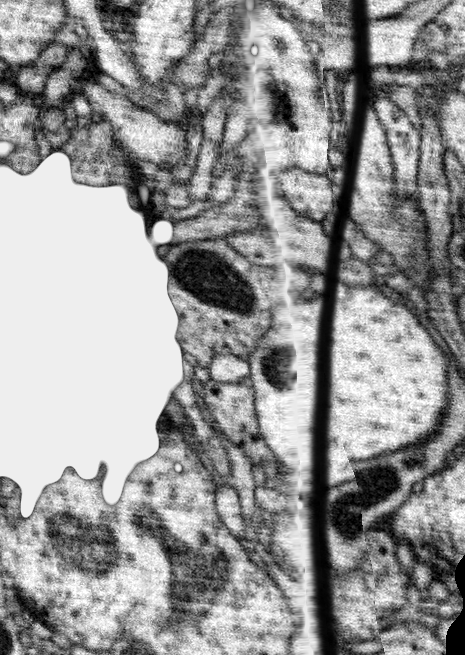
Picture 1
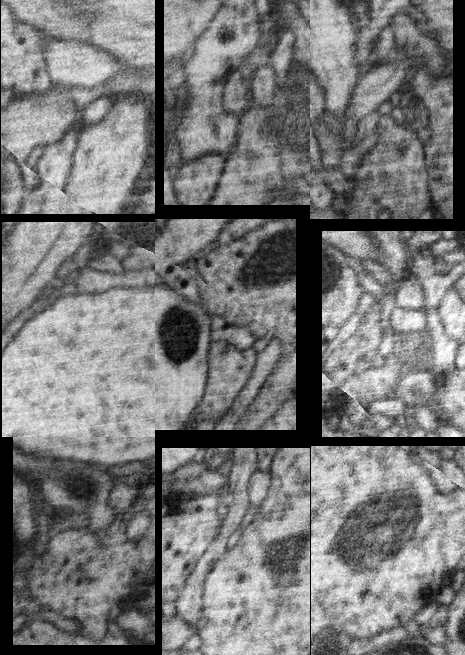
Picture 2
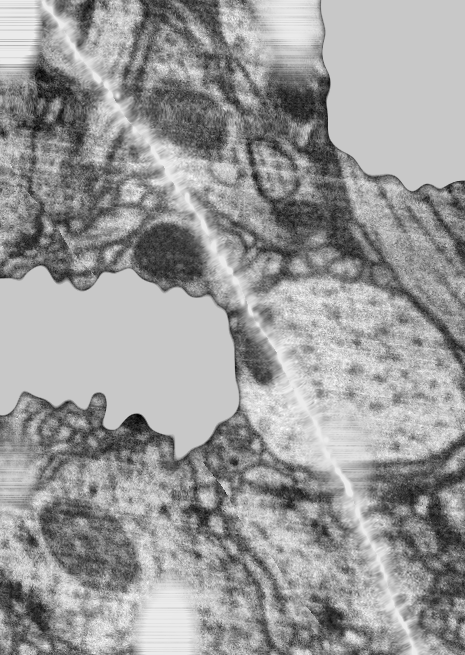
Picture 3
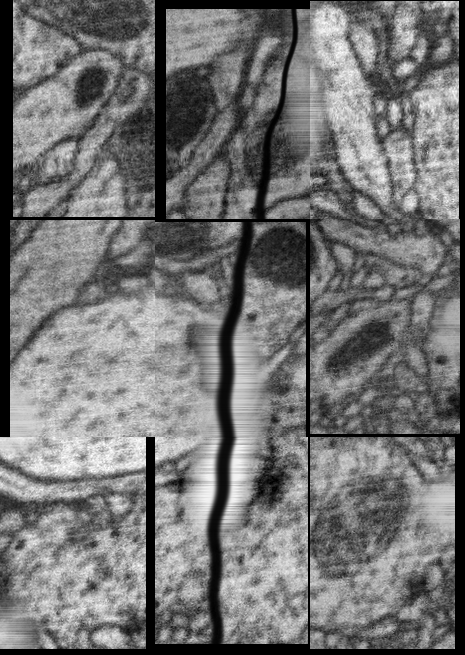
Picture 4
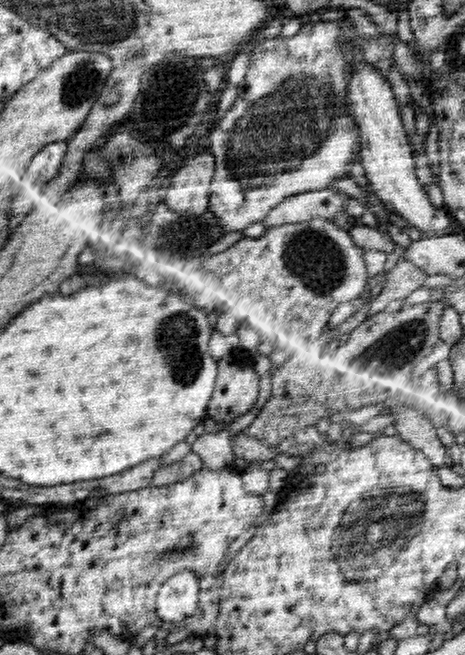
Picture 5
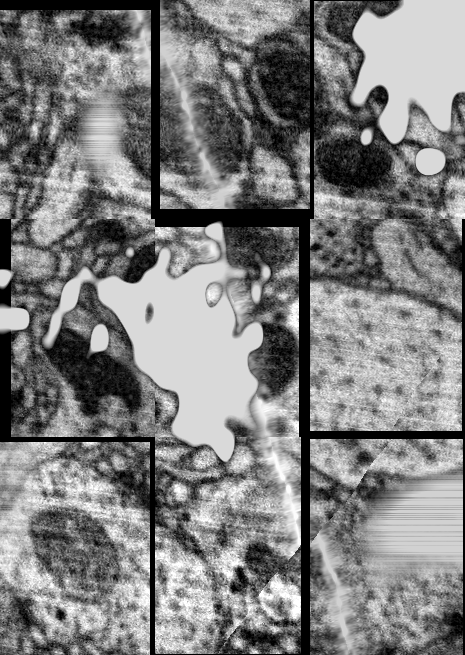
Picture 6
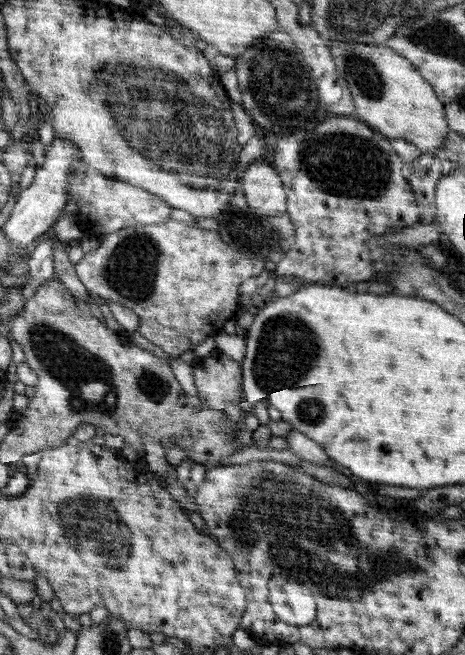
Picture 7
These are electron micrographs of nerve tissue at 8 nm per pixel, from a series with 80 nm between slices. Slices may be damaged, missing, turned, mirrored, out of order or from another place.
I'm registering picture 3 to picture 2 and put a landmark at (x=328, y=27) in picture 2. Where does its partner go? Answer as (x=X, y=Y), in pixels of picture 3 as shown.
(x=124, y=4)

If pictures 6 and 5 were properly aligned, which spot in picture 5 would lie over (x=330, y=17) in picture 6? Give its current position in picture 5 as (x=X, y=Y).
(x=136, y=17)

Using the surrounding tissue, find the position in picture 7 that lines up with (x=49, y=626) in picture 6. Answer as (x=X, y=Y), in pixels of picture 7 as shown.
(x=69, y=605)

